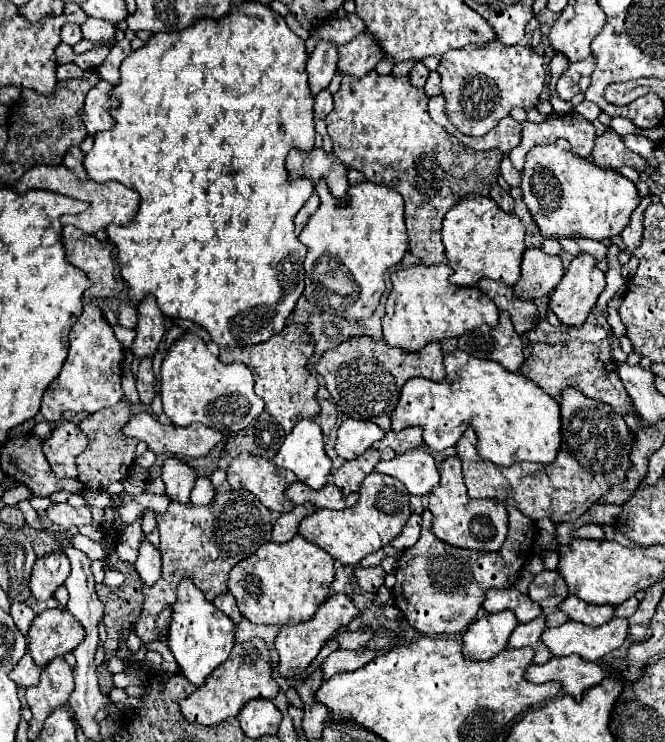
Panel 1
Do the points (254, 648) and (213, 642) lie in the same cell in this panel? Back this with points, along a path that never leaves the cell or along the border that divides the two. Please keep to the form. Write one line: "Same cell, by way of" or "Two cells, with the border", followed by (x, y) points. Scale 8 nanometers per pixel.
Two cells, with the border (195, 689), (202, 687), (206, 683), (207, 677), (229, 658), (236, 642)

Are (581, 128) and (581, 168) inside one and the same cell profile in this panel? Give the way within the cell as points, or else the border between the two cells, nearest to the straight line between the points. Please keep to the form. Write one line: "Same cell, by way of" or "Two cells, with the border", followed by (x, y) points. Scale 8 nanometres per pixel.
Two cells, with the border (554, 143), (555, 141), (561, 139), (567, 140), (568, 146), (570, 146), (571, 151), (575, 153), (575, 155), (583, 157), (583, 159), (591, 158)

